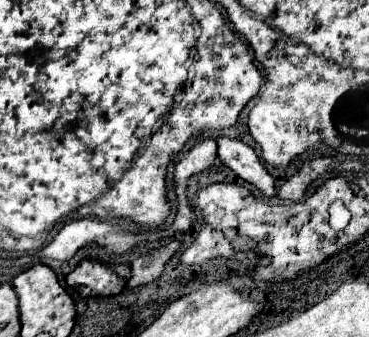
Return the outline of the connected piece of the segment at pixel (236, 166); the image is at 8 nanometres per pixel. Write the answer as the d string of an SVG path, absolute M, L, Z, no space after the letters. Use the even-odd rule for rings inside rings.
M225 135L217 137L217 155L219 159L241 179L255 185L263 195L273 197L275 195L275 179L267 173L267 169L261 165L257 153L245 145L239 139L229 139Z

